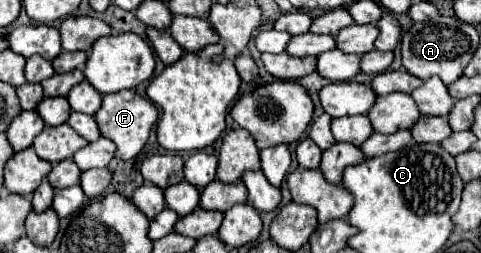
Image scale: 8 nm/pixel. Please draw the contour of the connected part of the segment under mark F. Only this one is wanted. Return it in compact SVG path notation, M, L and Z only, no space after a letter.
M132 90L106 94L102 100L102 108L96 112L96 122L100 126L102 136L110 138L118 148L116 150L118 160L130 160L140 154L156 120L158 120L158 108L148 98L142 98Z

